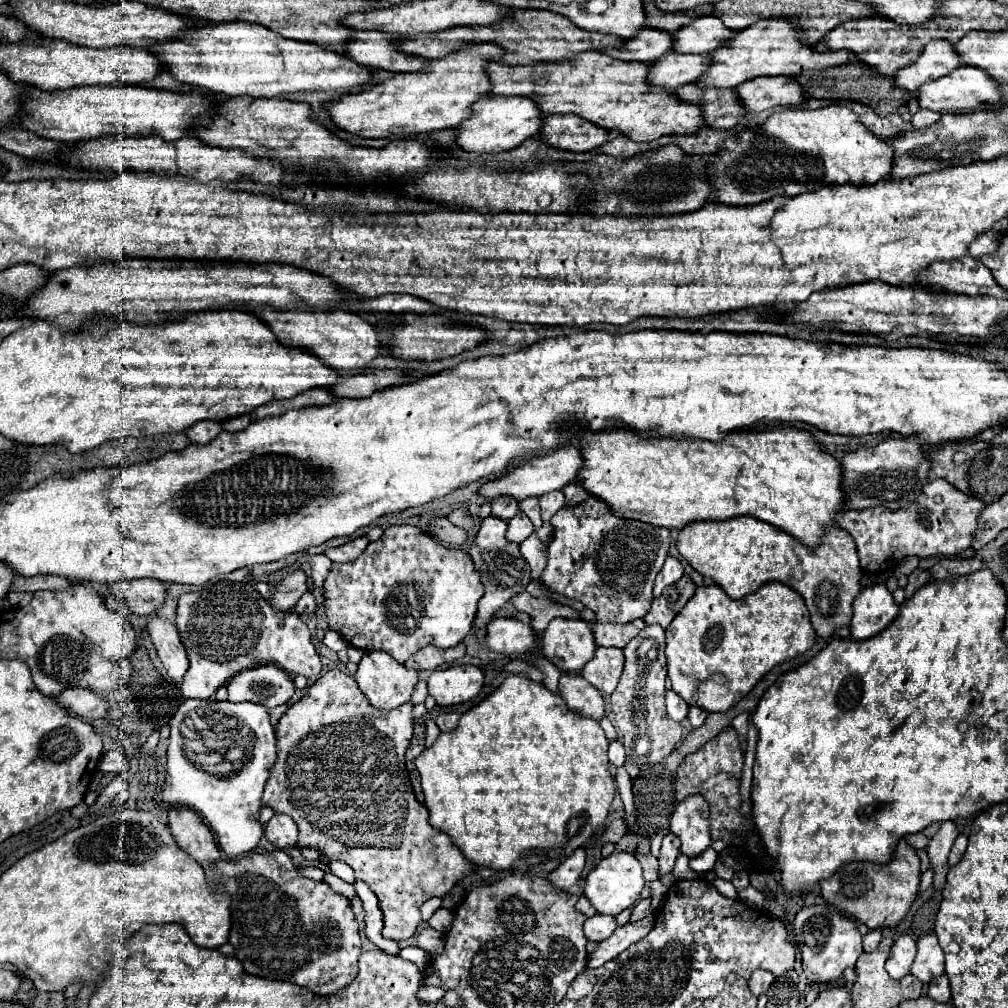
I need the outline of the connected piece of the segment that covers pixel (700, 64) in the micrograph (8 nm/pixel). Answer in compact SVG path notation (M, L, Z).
M670 52L670 56L662 56L662 60L656 60L652 64L650 84L674 90L688 82L696 82L710 68L710 64L712 60L704 60L702 54Z

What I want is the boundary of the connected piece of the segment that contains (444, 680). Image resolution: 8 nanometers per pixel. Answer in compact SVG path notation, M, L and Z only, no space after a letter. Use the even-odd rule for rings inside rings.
M472 664L436 670L428 678L428 694L438 706L454 706L472 700L484 684L484 674Z

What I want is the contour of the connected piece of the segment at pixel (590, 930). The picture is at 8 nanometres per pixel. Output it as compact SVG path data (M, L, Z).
M592 916L584 922L584 934L588 940L592 942L602 942L606 938L610 938L614 934L614 930L618 928L616 916Z

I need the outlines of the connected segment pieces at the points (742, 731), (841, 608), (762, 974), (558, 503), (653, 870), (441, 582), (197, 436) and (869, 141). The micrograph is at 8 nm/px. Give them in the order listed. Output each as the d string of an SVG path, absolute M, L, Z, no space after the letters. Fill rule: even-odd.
M742 713L732 721L732 727L738 732L740 736L746 738L749 729L749 713Z
M740 516L722 522L694 522L680 532L676 546L696 572L716 582L732 598L744 598L772 580L792 586L804 598L816 636L824 644L836 630L850 626L852 602L860 592L860 564L854 540L840 528L828 532L828 548L808 550L784 530L758 518Z
M756 970L754 974L752 974L752 978L750 978L750 992L754 994L754 996L760 996L760 994L764 994L768 988L770 988L770 984L774 982L774 974L772 972L766 972L766 970Z
M554 490L548 492L540 498L540 508L542 508L542 520L548 522L560 508L564 508L566 504L566 496L562 494L562 490Z
M636 852L636 858L640 860L640 864L642 864L642 870L644 870L644 880L646 882L654 882L654 880L658 880L658 860L652 856L652 854L646 854L646 856L640 856L638 852Z
M404 524L390 526L384 536L376 542L370 542L354 562L332 564L324 580L324 614L328 628L338 632L354 648L368 652L384 650L396 662L404 664L424 646L452 648L460 644L470 632L482 592L484 588L474 570L470 554L460 548L448 548L428 532Z
M202 420L202 422L198 422L198 424L192 424L192 426L186 430L186 436L188 436L190 442L194 442L194 444L210 444L220 430L222 430L222 424L220 424L220 422Z
M846 106L820 110L786 108L760 128L736 132L710 160L710 180L718 188L714 202L748 206L774 196L796 196L828 184L874 184L890 176L890 144L868 132Z

